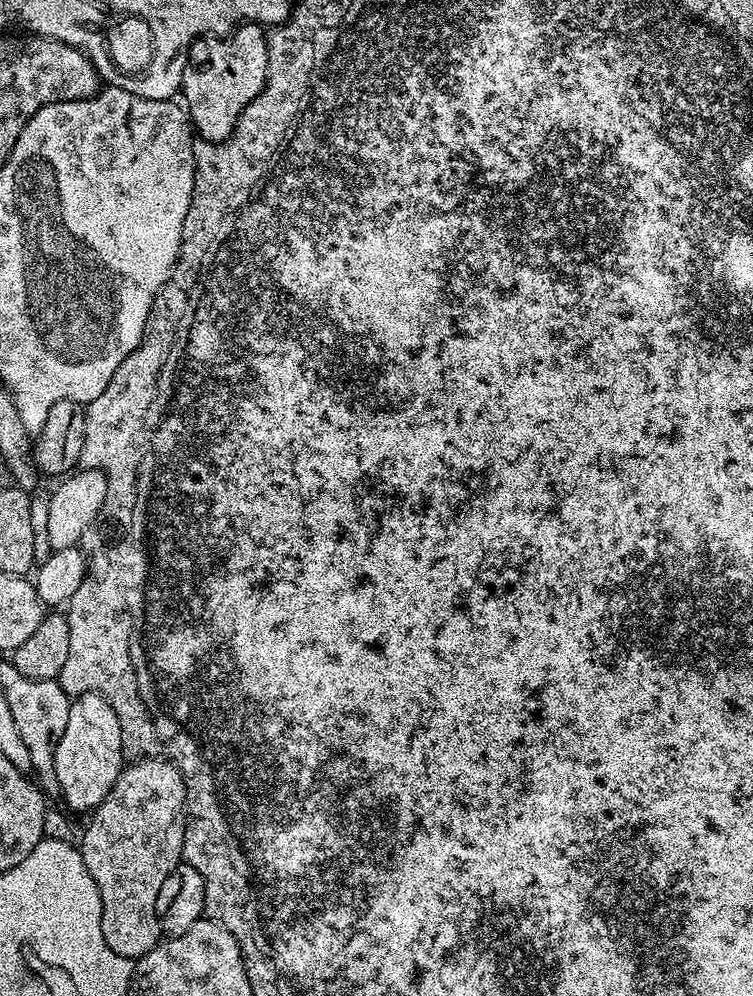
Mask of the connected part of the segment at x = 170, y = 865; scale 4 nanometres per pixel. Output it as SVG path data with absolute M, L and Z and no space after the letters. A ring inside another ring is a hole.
M140 758L137 764L129 763L127 767L121 771L119 778L114 782L114 786L110 790L110 794L106 794L106 798L104 801L100 803L100 805L95 808L95 810L91 813L90 819L92 821L89 822L88 825L84 828L84 837L81 840L78 840L78 847L80 853L82 854L82 862L86 862L86 870L90 870L90 878L94 878L94 886L98 886L98 894L102 898L102 938L106 938L106 946L110 946L110 950L114 950L114 954L122 954L126 957L126 959L130 961L135 961L137 958L144 956L146 953L154 947L154 945L160 943L162 939L162 920L156 912L156 899L160 896L160 891L164 888L164 883L168 880L168 875L175 873L177 871L178 865L181 863L183 854L184 854L184 799L186 798L186 790L184 789L184 776L180 771L177 770L176 765L172 763L171 760L167 758L161 758L161 760L144 760L148 758Z

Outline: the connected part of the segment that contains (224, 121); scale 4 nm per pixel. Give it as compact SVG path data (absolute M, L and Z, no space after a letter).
M247 22L223 38L198 38L186 53L184 73L180 75L180 92L183 107L195 135L201 140L224 140L230 136L240 115L262 89L268 78L268 32L259 24Z

